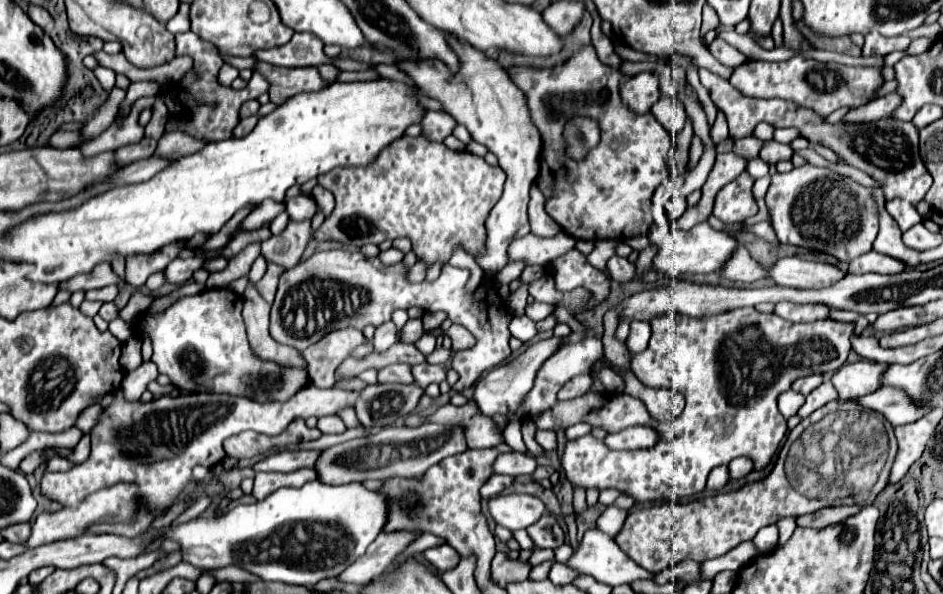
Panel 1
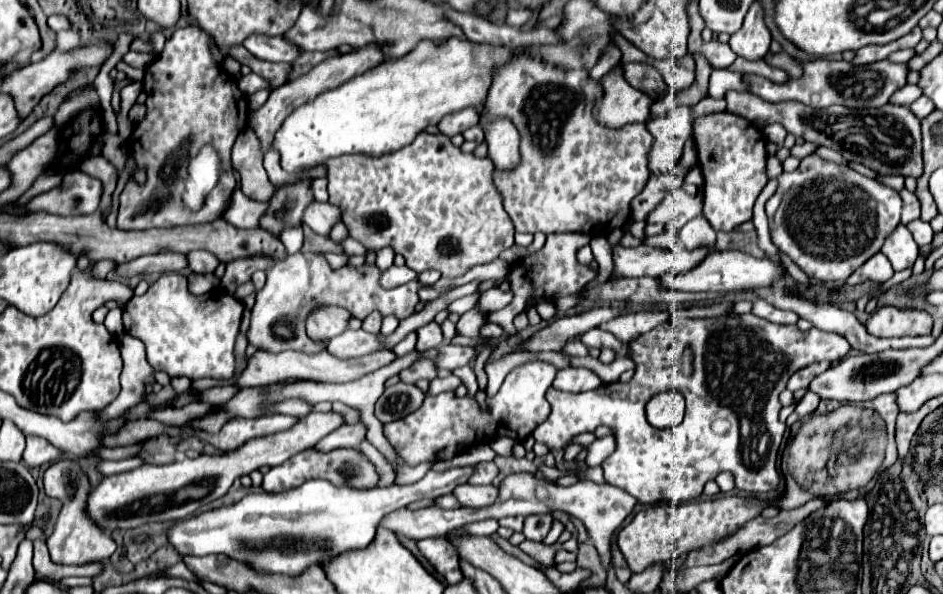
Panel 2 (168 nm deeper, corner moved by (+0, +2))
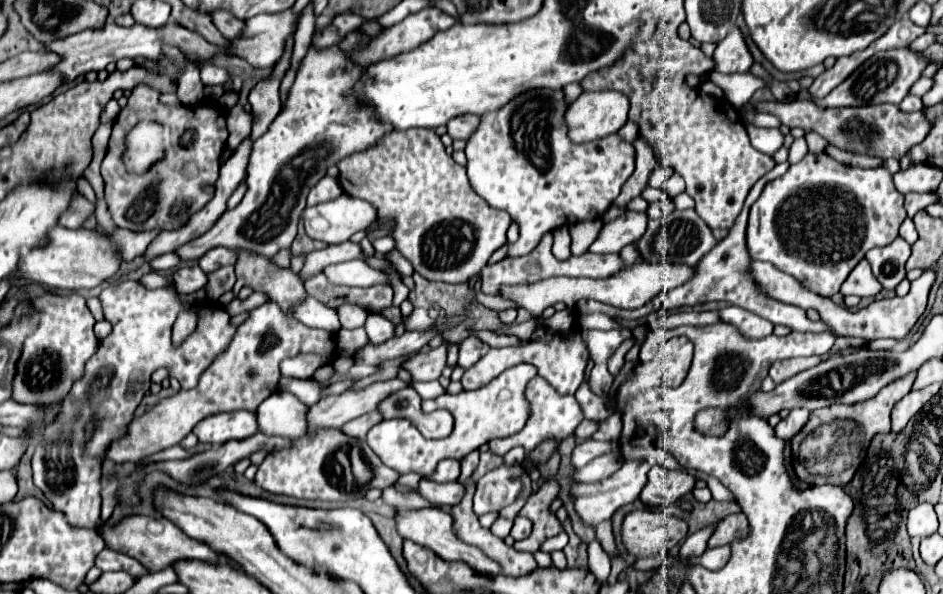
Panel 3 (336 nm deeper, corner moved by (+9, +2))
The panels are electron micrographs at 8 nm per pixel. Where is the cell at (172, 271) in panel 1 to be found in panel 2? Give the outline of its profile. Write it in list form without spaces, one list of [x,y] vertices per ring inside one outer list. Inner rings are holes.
[[[195,250],[195,252],[187,254],[187,268],[191,272],[201,272],[201,274],[215,272],[217,266],[219,266],[219,260],[205,250]]]

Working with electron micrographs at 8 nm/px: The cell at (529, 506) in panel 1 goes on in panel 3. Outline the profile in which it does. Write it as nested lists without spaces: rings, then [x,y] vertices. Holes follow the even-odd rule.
[[[422,476],[418,482],[418,494],[432,504],[450,504],[452,506],[452,504],[460,502],[464,488],[460,486],[460,482],[440,484],[440,482],[434,482],[434,480]]]

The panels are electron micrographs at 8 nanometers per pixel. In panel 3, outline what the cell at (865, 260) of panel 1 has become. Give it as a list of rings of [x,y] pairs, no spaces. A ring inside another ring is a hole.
[[[860,260],[856,268],[850,272],[850,276],[842,284],[842,294],[856,294],[856,296],[876,296],[882,290],[878,280],[874,278],[870,264],[866,260]]]

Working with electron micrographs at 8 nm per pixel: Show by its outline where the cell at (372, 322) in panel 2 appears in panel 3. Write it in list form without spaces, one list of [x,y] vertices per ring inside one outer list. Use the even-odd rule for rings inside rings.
[[[356,304],[338,306],[336,312],[338,312],[342,328],[360,328],[360,326],[364,326],[364,320],[368,316],[368,312],[362,306],[356,306]]]

